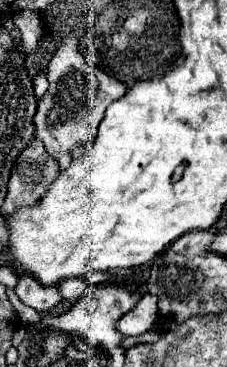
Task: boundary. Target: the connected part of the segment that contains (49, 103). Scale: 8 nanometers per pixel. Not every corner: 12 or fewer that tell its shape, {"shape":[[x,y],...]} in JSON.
{"shape":[[70,32],[46,68],[34,136],[48,154],[92,146],[126,92]]}

